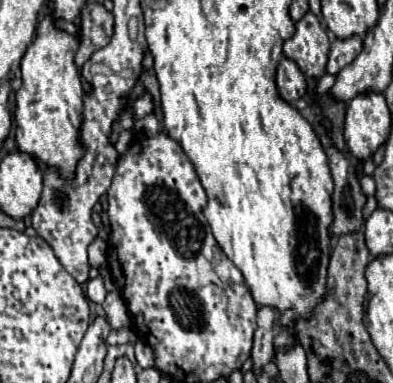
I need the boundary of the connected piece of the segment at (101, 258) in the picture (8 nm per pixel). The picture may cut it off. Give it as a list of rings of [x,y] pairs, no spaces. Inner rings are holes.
[[[97,238],[97,240],[93,240],[91,244],[89,244],[89,248],[87,248],[87,254],[89,254],[89,264],[93,266],[93,268],[97,268],[97,266],[101,266],[107,258],[107,242],[105,240],[101,240],[101,238]]]

